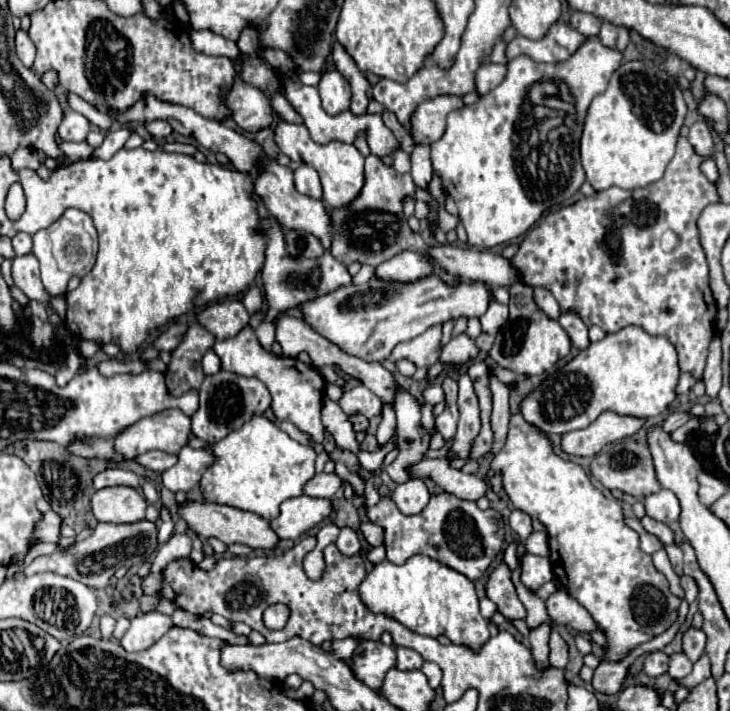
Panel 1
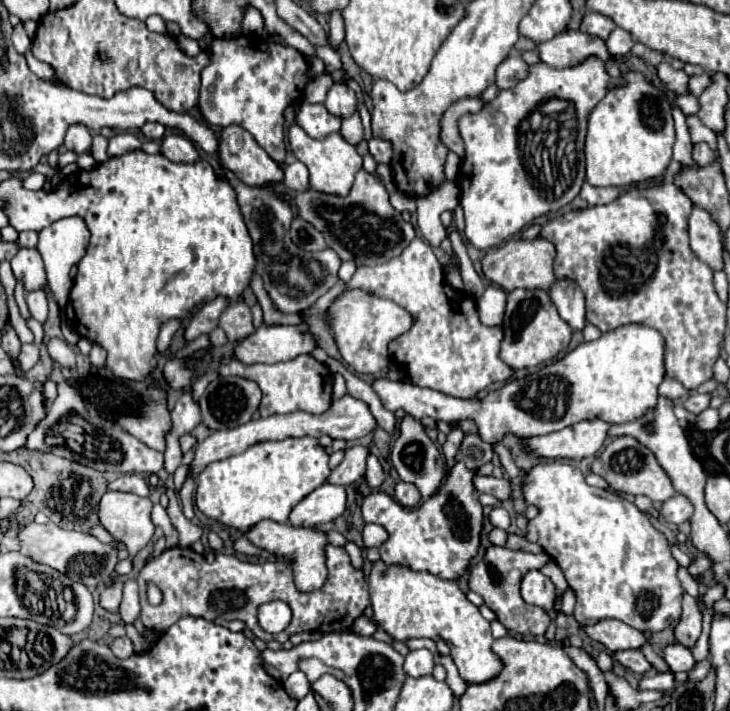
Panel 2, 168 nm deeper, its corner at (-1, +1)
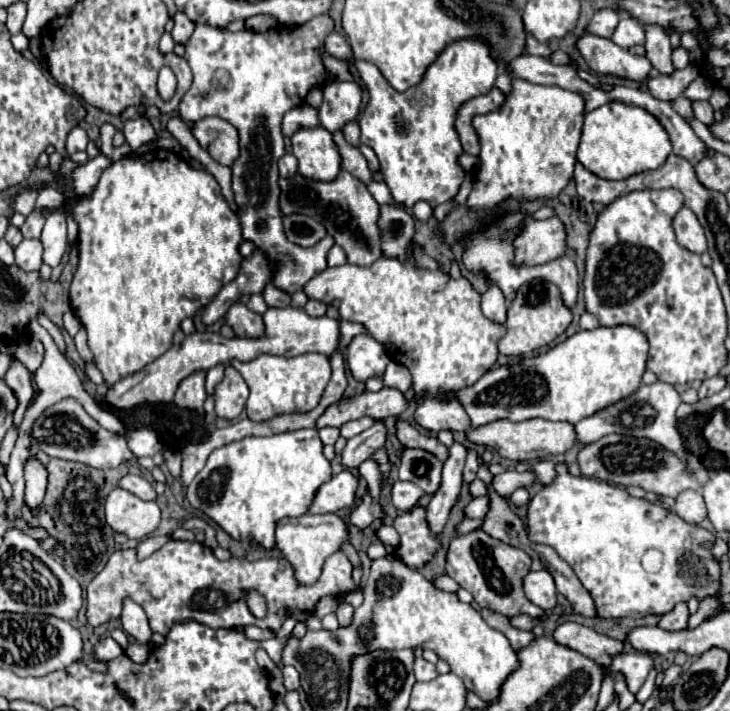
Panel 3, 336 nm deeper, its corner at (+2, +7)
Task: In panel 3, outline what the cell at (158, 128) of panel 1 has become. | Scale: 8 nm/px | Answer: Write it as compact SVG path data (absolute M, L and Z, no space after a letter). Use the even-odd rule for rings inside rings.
M144 116L134 118L134 120L126 120L122 132L124 132L126 142L128 142L128 146L132 148L132 152L138 150L142 144L146 144L146 142L150 142L150 140L156 138L152 124L150 124L148 118L144 118Z

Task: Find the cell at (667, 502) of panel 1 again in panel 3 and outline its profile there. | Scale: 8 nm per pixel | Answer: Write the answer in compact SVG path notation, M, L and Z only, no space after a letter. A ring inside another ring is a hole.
M684 490L676 498L676 504L674 504L672 512L676 512L682 520L686 520L690 524L698 524L698 522L702 522L706 518L704 500L696 490Z

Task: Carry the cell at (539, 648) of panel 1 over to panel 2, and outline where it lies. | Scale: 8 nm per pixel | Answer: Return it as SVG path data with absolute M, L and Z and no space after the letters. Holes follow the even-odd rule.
M489 546L485 550L485 556L469 570L469 588L483 598L483 602L495 612L497 620L503 626L507 626L507 630L539 638L545 634L551 618L543 608L531 606L521 598L519 584L531 568L541 568L547 562L549 562L547 554L529 554L529 552L515 552L503 546Z

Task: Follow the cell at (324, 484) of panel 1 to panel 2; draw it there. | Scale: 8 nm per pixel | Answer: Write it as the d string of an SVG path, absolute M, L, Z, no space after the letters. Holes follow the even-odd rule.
M351 446L345 450L345 460L331 472L327 482L349 486L365 474L365 464L369 456L369 446Z

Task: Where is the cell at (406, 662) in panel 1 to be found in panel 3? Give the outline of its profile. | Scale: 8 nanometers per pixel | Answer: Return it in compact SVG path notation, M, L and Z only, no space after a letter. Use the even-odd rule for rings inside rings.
M416 658L414 660L414 674L416 674L416 680L432 680L432 678L438 676L434 664L430 664L424 658Z

